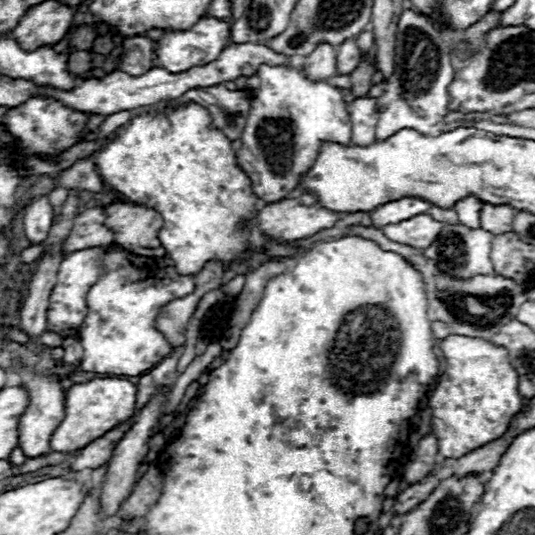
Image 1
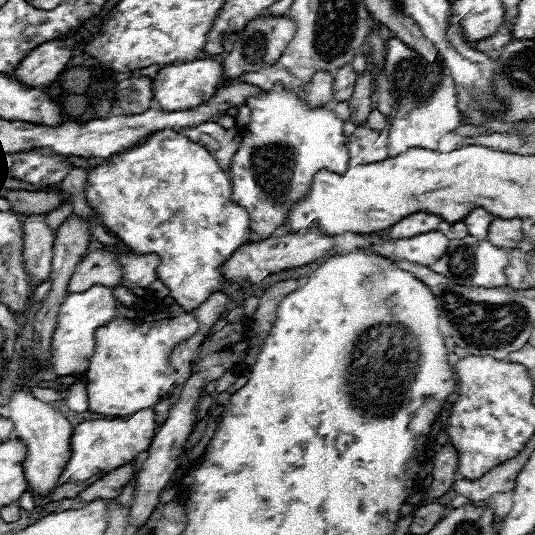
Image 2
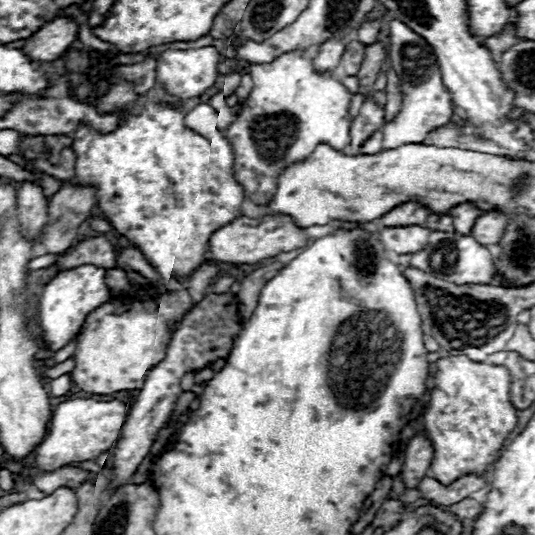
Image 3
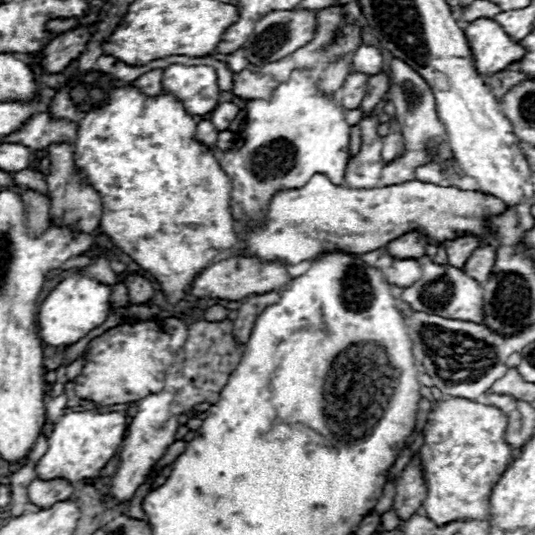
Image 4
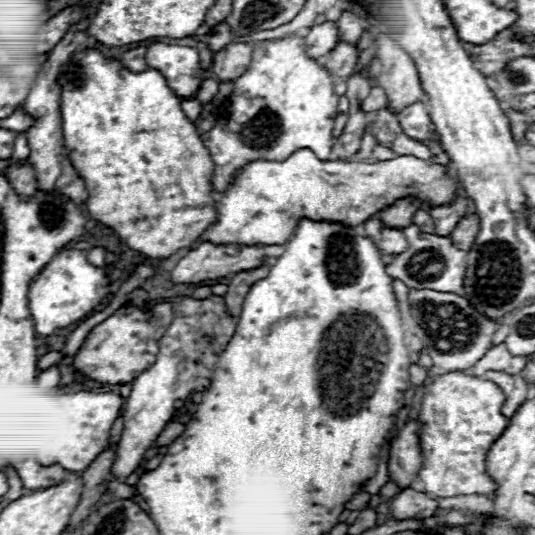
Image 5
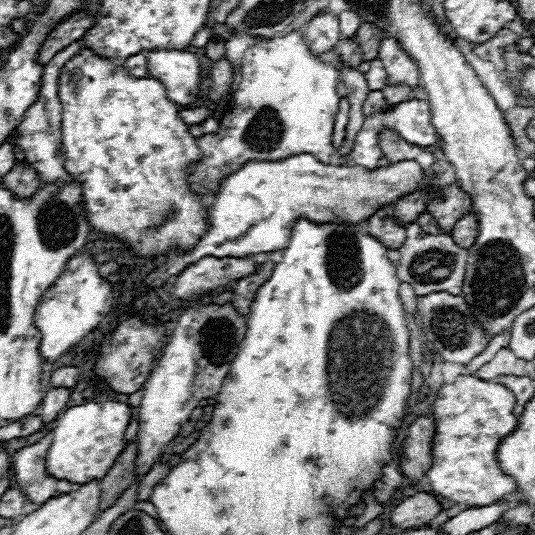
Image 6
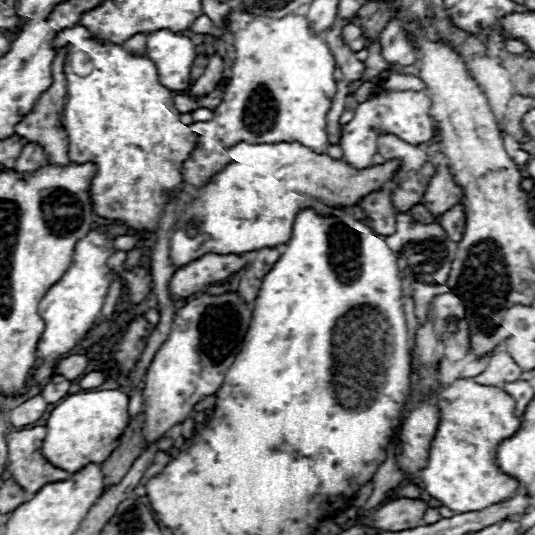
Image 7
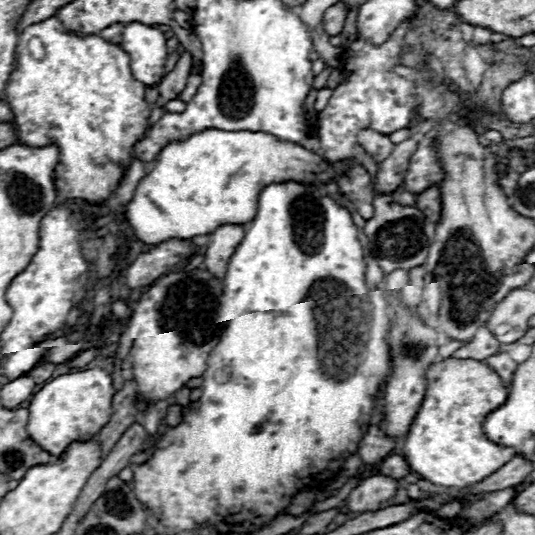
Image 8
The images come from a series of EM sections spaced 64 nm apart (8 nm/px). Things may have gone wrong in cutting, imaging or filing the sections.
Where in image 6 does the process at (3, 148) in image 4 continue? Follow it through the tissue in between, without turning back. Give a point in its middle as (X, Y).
(0, 163)

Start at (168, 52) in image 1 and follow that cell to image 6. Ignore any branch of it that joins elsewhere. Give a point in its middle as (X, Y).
(179, 70)

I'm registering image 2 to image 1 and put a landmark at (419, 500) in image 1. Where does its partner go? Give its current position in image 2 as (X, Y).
(439, 519)

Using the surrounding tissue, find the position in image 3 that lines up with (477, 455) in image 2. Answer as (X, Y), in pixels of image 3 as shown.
(449, 453)

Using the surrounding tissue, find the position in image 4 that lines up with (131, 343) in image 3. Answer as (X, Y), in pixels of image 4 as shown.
(130, 360)

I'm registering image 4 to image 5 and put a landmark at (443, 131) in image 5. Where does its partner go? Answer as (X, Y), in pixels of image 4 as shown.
(459, 158)

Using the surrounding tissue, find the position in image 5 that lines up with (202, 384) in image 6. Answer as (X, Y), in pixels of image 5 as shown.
(194, 374)

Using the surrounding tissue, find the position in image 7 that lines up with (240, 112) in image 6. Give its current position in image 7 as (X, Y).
(234, 100)

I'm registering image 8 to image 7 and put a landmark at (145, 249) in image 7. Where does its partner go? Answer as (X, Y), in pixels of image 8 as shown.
(109, 234)

